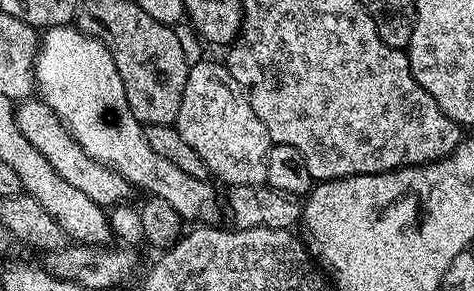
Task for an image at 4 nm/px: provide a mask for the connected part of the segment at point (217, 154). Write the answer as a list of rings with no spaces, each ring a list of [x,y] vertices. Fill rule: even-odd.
[[[196,61],[189,67],[187,83],[183,87],[183,103],[179,103],[179,115],[175,122],[179,135],[199,159],[209,169],[210,174],[231,185],[263,185],[267,179],[267,155],[271,144],[267,135],[267,127],[263,127],[263,119],[255,115],[255,107],[247,99],[243,87],[235,83],[228,64],[217,61]]]

